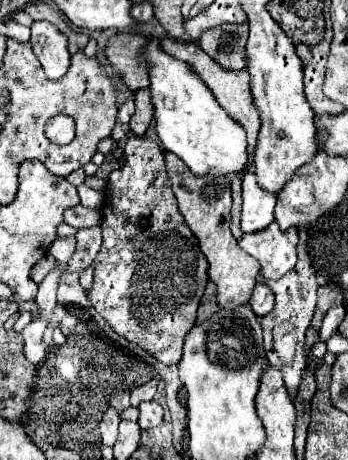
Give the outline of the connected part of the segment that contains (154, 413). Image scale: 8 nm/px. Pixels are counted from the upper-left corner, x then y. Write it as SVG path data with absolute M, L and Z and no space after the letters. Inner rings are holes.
M146 401L146 403L140 403L138 409L140 409L138 425L140 425L142 429L158 427L158 425L164 421L164 411L162 411L162 407L160 407L158 401Z

